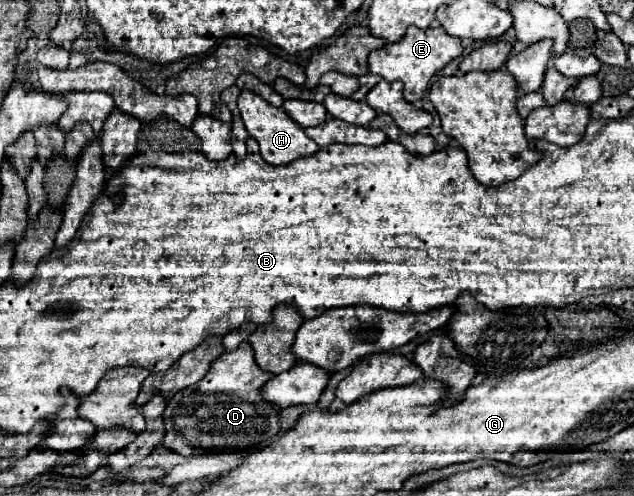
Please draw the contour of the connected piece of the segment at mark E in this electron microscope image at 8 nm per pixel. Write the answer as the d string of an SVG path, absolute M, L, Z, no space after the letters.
M408 27L406 35L398 43L388 43L382 49L376 49L368 55L370 71L384 77L386 81L402 81L404 83L404 99L414 103L424 97L430 87L430 79L436 71L440 71L454 57L462 55L462 43L458 37L448 35L442 27Z

